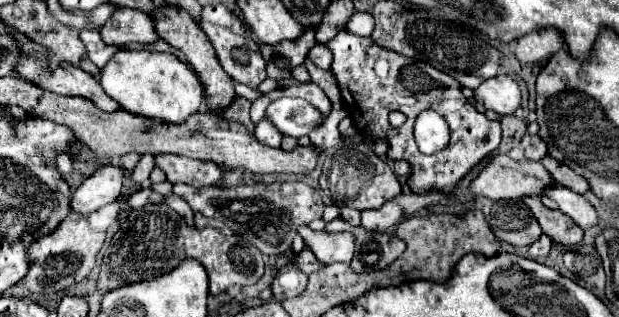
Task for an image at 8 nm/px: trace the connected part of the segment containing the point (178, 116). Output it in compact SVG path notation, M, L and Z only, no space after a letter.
M115 52L115 56L101 70L101 84L105 92L113 100L117 100L127 112L171 124L185 122L201 108L203 102L203 86L197 74L175 54L167 52Z

